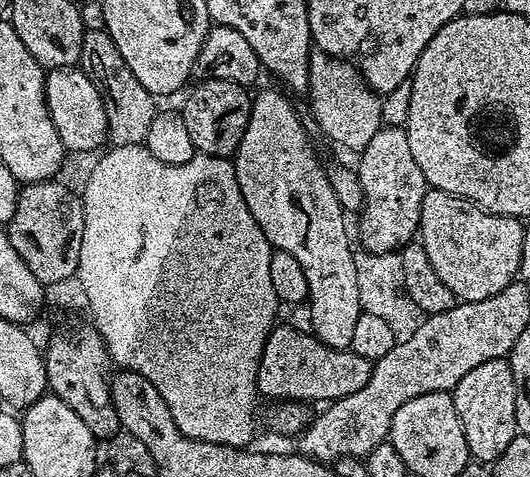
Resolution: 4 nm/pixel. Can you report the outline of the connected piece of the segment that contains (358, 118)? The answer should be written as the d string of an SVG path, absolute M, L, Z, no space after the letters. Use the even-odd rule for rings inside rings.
M319 50L311 51L308 69L309 96L310 112L314 115L319 130L332 143L347 148L353 154L361 153L384 126L382 96L367 86L357 64L343 60L341 56L329 56Z

